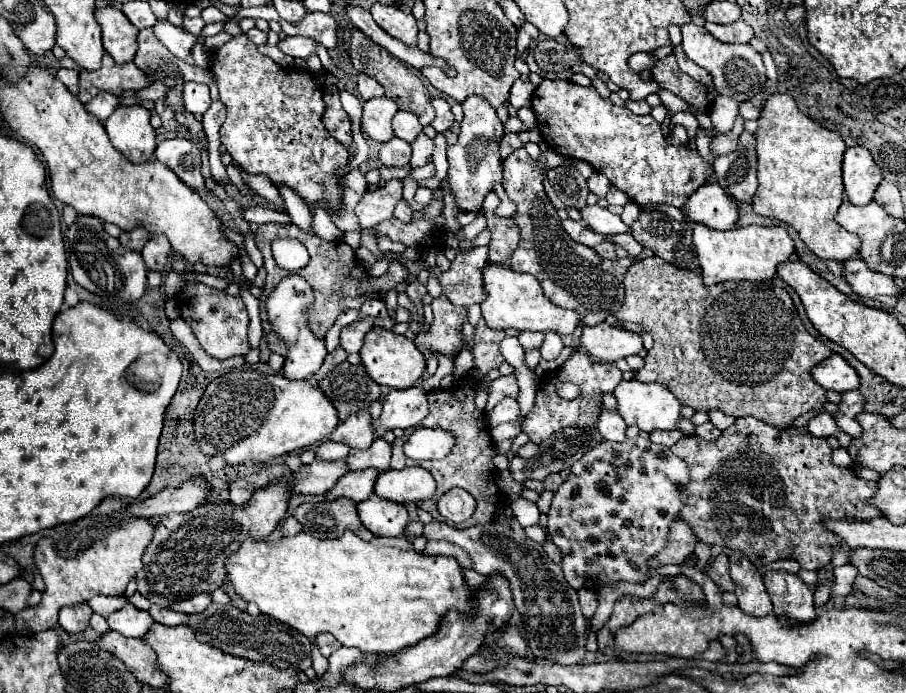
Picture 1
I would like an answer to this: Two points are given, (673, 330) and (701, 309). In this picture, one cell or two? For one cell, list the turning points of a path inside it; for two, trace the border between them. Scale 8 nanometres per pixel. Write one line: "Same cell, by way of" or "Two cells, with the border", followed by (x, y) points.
Same cell, by way of (673, 326)

